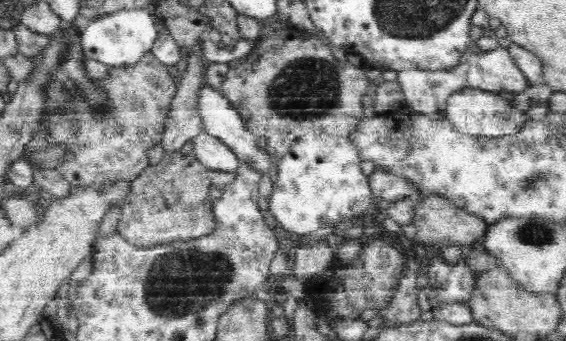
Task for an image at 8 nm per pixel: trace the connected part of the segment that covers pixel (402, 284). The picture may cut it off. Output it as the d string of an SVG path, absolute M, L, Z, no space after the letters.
M406 271L406 277L402 277L402 279L399 279L399 273L398 273L398 281L396 281L396 289L393 290L392 298L386 301L386 309L382 311L382 313L384 313L383 319L388 319L388 321L396 321L396 323L410 323L411 321L414 321L414 319L418 319L418 317L420 317L422 311L417 302L419 294L418 287L416 287L417 275L418 274L414 273L414 271Z

